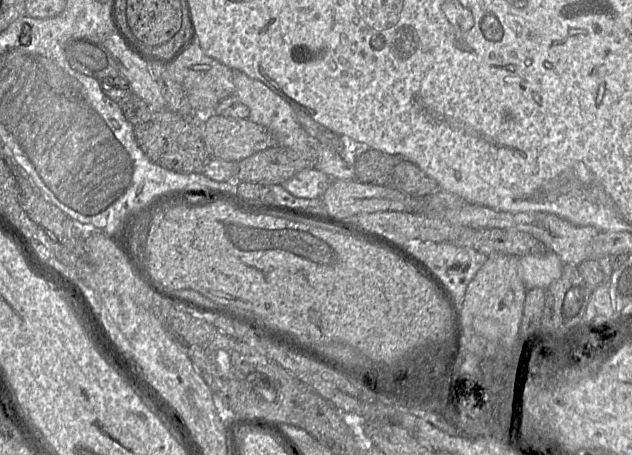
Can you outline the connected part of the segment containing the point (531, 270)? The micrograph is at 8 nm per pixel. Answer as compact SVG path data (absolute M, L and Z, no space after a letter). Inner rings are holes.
M551 251L518 258L518 272L527 291L532 288L547 289L561 277L563 267L564 263Z

